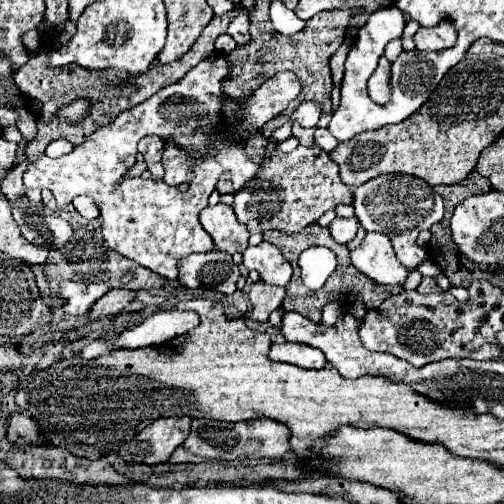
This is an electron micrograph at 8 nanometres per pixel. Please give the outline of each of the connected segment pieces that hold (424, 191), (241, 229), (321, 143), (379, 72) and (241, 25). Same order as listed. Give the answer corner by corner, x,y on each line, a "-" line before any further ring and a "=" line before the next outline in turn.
404,173
380,175
354,189
352,205
356,209
360,225
366,231
378,231
390,237
396,257
400,259
400,263
404,263
404,267
414,271
424,259
428,259
427,251
418,247
416,243
418,233
430,229
444,215
442,197
434,193
434,189
428,183
=
218,203
214,207
206,207
200,213
200,223
204,231
212,237
214,247
226,251
230,255
244,253
248,247
248,229
236,219
234,209
230,205
=
316,129
316,133
314,133
314,145
320,147
320,149
324,149
328,153
328,151
332,151
338,145
338,141
336,141
336,137
332,137
332,133
328,129
=
386,57
380,59
378,69
374,71
374,75
368,81
368,93
372,97
372,101
384,105
390,99
390,61
=
240,13
236,19
232,19
230,27
228,27
228,35
238,43
238,45
246,45
250,41
250,33
248,33
248,15

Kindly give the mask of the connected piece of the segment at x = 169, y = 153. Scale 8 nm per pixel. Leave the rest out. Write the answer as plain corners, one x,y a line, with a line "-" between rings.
166,143
164,147
164,157
162,157
162,165
164,165
164,183
168,185
182,185
182,183
190,183
192,181
192,159
188,159
184,155
184,151
180,151
174,143

